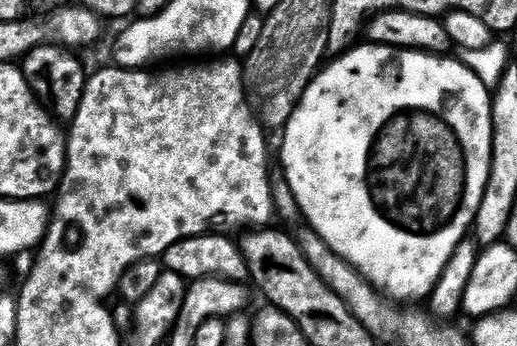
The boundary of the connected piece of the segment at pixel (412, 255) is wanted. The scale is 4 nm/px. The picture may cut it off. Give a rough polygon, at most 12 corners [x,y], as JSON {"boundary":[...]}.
{"boundary":[[358,45],[281,166],[312,233],[428,299],[476,223],[491,90]]}

